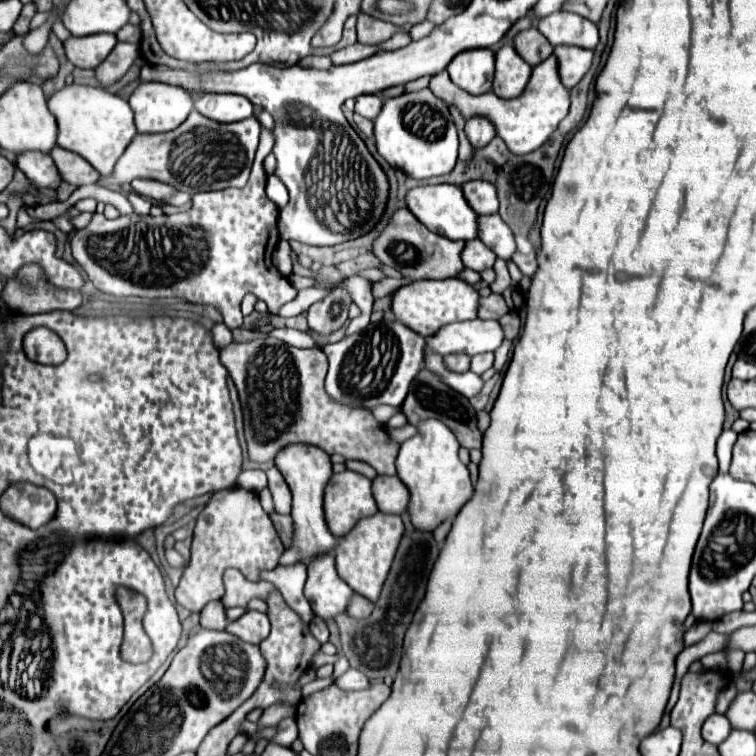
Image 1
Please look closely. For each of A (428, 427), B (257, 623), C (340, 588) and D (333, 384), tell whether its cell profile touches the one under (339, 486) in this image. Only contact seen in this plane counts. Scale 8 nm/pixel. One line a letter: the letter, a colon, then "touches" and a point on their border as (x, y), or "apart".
A: apart
B: apart
C: apart
D: apart

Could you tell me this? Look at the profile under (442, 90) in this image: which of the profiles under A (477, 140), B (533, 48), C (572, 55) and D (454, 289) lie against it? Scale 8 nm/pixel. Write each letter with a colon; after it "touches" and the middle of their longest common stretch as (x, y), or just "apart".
A: touches (488, 120)
B: touches (543, 60)
C: touches (558, 73)
D: apart

